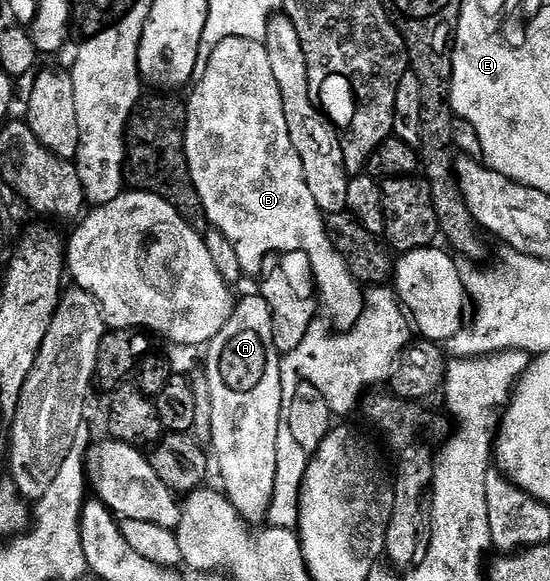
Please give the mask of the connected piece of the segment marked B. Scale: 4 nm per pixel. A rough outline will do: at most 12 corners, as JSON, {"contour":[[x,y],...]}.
{"contour":[[264,42],[192,84],[185,152],[249,275],[305,251],[336,328],[366,292],[330,241]]}

